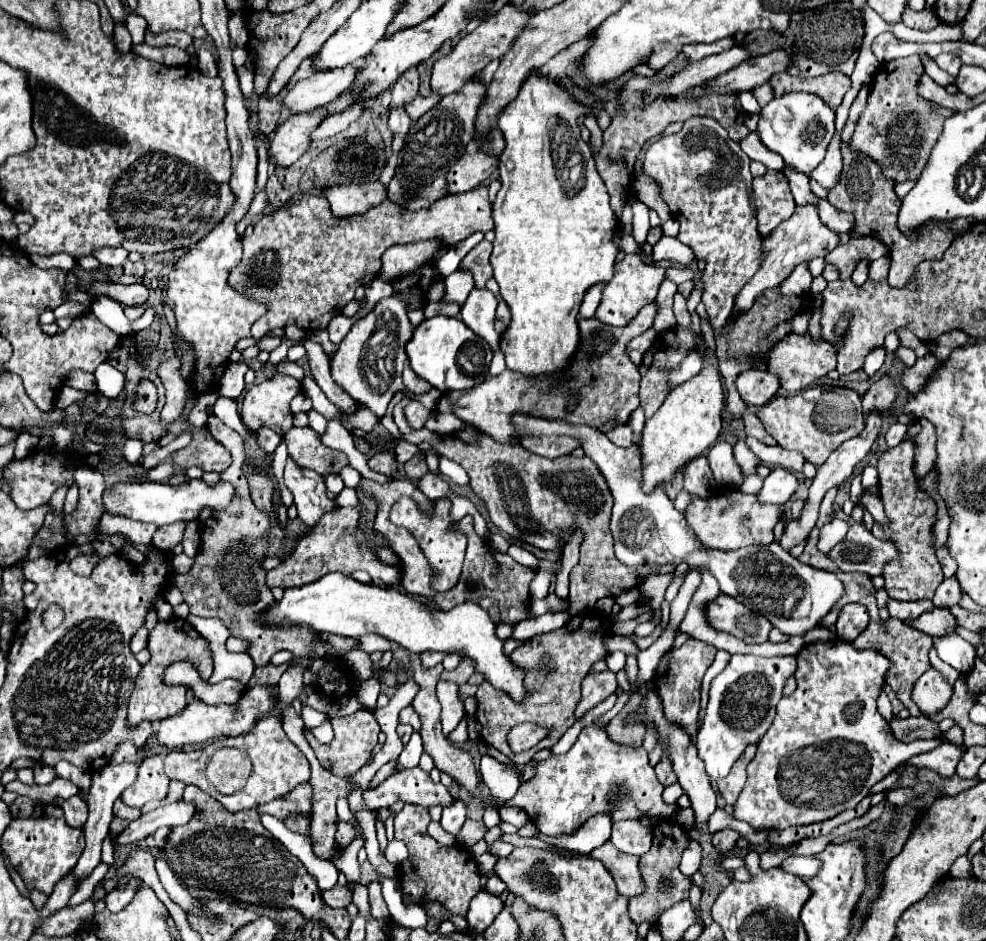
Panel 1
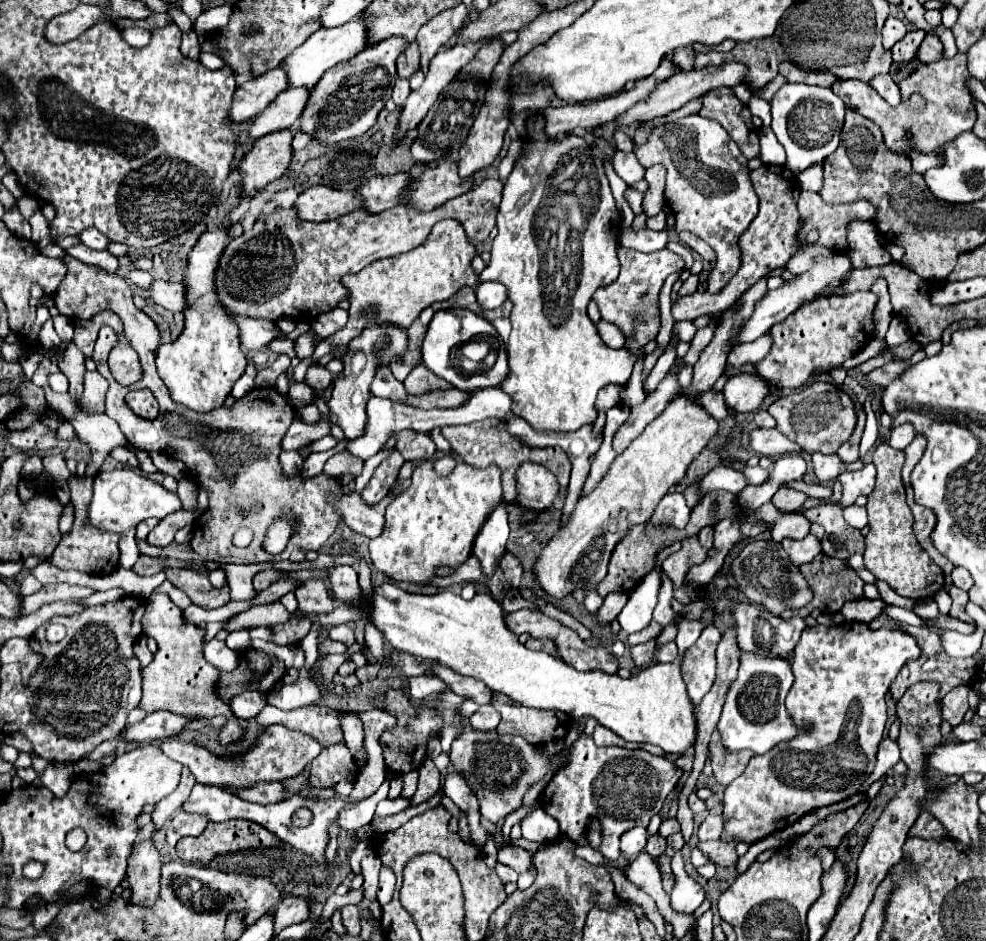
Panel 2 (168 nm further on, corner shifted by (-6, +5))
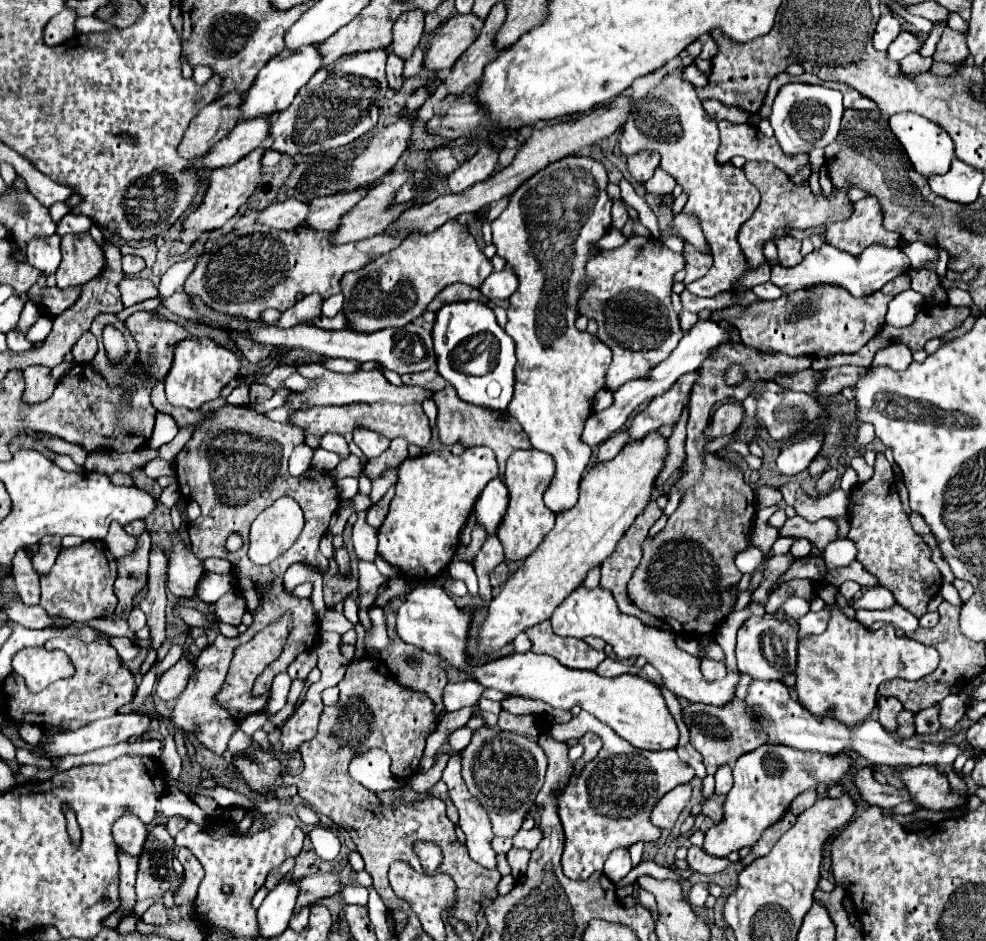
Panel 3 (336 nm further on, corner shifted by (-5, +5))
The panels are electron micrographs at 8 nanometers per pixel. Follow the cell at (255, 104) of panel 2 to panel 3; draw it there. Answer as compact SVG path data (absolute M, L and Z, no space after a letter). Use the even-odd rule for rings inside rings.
M230 92L230 94L224 94L222 98L214 100L214 104L208 104L204 110L200 110L200 114L190 122L188 130L186 130L186 136L180 144L180 152L182 156L186 158L200 158L204 156L214 144L218 144L226 134L230 134L230 130L238 124L240 120L240 108L238 104L242 104L242 98L244 98L246 92Z

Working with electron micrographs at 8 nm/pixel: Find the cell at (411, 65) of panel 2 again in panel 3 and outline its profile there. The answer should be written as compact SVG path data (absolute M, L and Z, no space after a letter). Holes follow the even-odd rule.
M418 10L402 14L400 20L394 24L394 40L390 48L400 60L408 60L414 54L422 36L422 28L424 28L424 14Z

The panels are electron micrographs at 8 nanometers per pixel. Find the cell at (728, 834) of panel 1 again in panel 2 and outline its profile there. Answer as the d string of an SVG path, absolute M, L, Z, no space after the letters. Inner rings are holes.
M709 840L709 842L697 842L697 848L715 864L715 866L735 866L737 864L737 852L735 844L725 844L721 840Z

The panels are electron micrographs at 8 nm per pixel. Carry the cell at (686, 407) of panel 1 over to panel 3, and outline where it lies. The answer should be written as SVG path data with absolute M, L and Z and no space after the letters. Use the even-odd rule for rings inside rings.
M656 430L642 440L626 444L616 458L596 462L580 482L580 498L576 506L556 516L556 526L544 536L544 542L524 560L510 576L502 592L490 602L488 618L480 630L480 650L498 650L514 640L524 628L550 620L558 604L562 604L578 586L584 584L592 568L600 568L614 548L644 512L656 492L656 478L664 468L668 450L666 438Z

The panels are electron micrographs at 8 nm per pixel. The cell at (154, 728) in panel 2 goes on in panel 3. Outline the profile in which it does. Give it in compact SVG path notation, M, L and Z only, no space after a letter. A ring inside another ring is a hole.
M118 714L106 720L96 720L86 728L64 732L52 736L52 740L44 746L50 756L66 756L66 754L84 754L104 746L116 746L120 742L128 742L128 738L140 738L150 728L152 718L148 714Z

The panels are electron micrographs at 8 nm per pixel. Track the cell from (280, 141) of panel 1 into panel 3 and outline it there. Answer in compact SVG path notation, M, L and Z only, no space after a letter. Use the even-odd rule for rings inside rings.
M256 148L254 152L250 152L244 158L240 158L238 164L224 166L224 168L218 168L218 170L212 172L210 184L208 184L208 190L206 190L206 196L204 196L200 208L196 212L192 212L184 220L184 230L180 234L180 240L174 244L174 248L172 248L174 252L172 254L182 254L200 236L200 232L222 228L232 216L236 216L236 212L240 210L240 206L246 204L248 198L258 188L258 182L262 178L262 156L264 156L264 148Z

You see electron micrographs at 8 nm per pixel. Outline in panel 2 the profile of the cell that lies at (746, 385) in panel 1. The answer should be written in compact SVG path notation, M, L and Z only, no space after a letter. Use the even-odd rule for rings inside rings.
M739 374L727 380L723 398L727 408L735 412L753 412L767 396L767 384L757 374Z

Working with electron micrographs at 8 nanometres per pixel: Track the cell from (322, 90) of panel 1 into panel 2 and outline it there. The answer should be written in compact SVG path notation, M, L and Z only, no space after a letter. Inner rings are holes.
M287 88L285 92L281 92L263 112L259 112L253 118L249 138L259 140L261 136L267 136L271 132L291 128L301 116L307 104L307 96L309 96L307 88Z

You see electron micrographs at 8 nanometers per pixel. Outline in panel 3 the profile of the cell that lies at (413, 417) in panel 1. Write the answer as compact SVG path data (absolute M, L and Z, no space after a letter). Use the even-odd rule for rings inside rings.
M292 374L290 378L286 378L284 382L282 382L282 386L286 386L286 388L290 388L290 390L294 390L294 392L298 392L298 390L308 390L308 388L314 388L316 386L316 380L310 380L310 378L304 378L302 374Z

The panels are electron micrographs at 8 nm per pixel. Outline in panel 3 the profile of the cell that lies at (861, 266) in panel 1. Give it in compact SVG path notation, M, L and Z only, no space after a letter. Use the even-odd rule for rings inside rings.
M908 268L908 270L904 272L904 276L910 278L912 288L914 288L916 292L920 292L924 298L934 296L936 302L946 302L946 292L942 290L942 286L940 286L940 282L938 282L938 274L936 274L936 272Z

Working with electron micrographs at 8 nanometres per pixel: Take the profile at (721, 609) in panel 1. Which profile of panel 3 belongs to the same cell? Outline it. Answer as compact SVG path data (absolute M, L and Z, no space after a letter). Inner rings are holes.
M752 616L738 630L736 660L738 670L750 674L752 678L774 678L788 686L794 686L796 674L796 646L798 646L798 622L796 620L774 620L768 616Z

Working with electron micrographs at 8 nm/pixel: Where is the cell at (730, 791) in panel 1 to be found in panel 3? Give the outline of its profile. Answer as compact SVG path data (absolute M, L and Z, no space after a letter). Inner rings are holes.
M740 674L740 684L734 700L726 702L724 706L710 706L710 704L690 704L684 708L684 720L690 728L690 744L704 756L704 764L708 774L716 774L722 764L732 764L740 756L769 742L768 737L756 730L756 720L745 708L742 700L742 684L748 684L750 676Z

